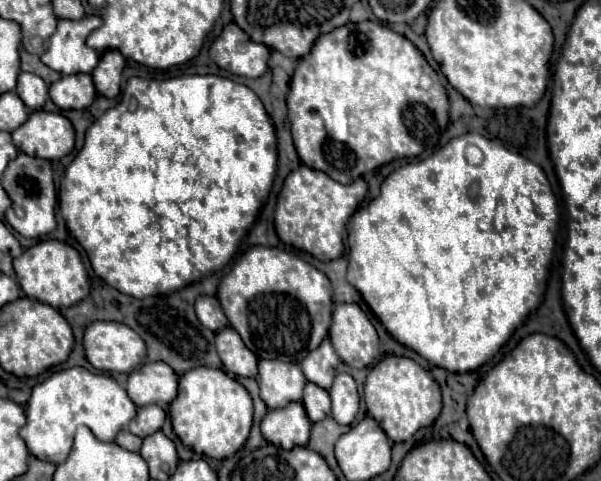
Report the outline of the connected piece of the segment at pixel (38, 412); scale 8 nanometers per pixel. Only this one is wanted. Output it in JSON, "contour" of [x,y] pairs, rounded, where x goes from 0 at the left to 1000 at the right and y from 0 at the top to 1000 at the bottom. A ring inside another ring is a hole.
{"contour":[[[121,763],[88,775],[82,788],[55,805],[45,838],[45,884],[32,896],[45,933],[68,958],[105,963],[118,938],[121,904],[131,884],[155,896],[165,917],[188,917],[201,892],[225,867],[225,842],[211,813],[175,775],[151,775],[138,763]]]}

